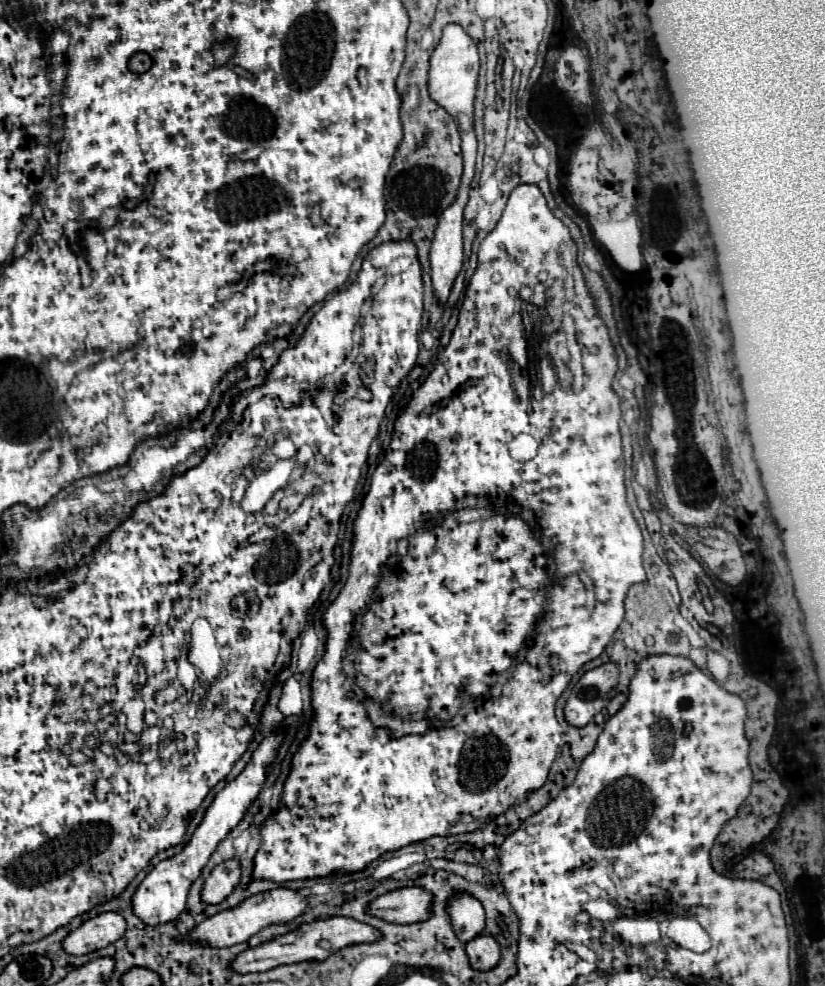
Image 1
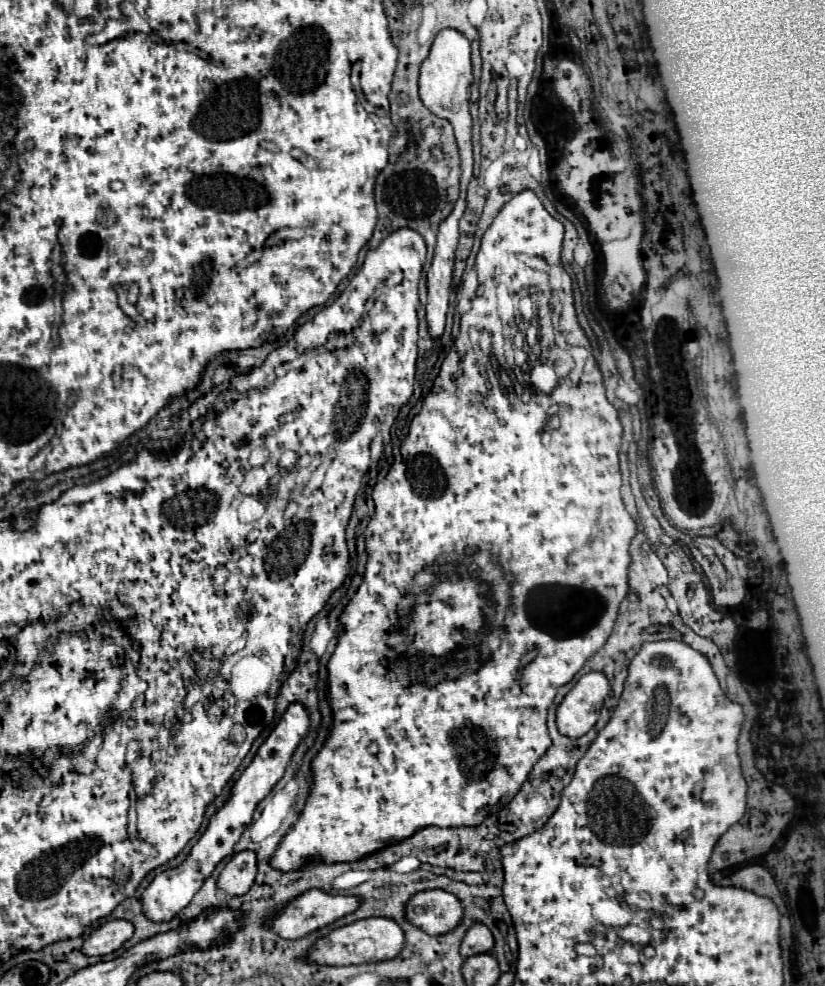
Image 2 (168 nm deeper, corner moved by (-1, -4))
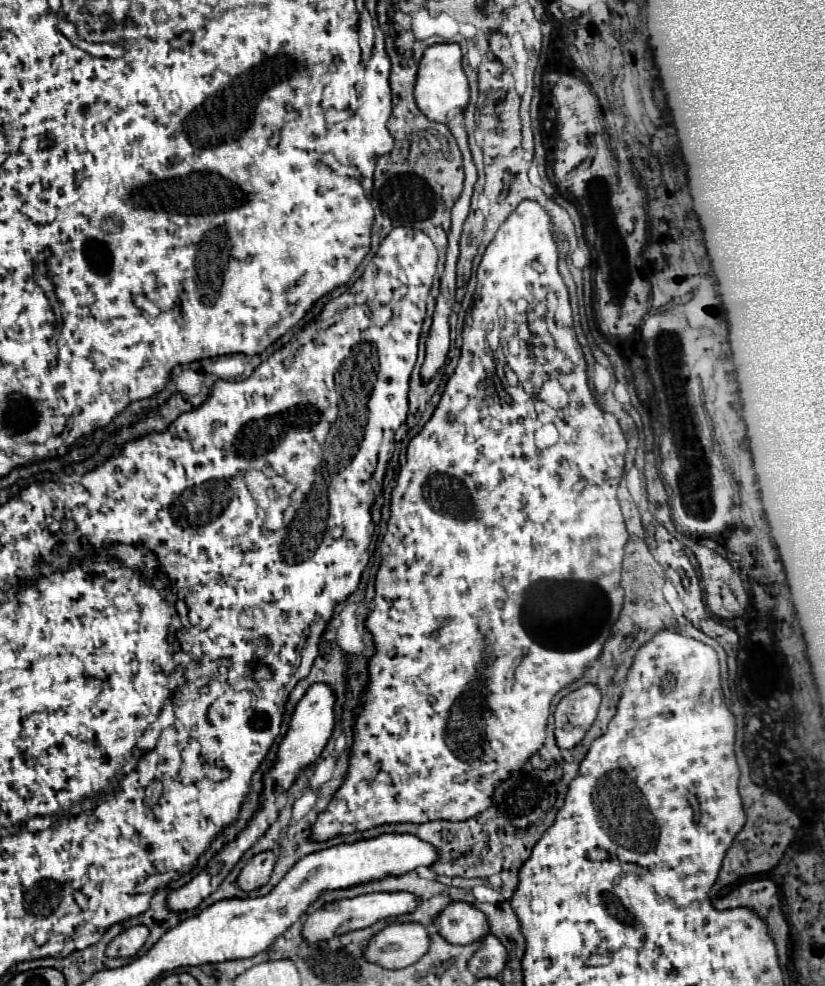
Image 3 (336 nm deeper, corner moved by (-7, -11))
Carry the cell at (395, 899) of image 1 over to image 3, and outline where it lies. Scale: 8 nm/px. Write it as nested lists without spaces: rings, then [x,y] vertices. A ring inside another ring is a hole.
[[[449,902],[433,918],[433,926],[449,944],[471,944],[487,936],[485,914],[467,902]]]

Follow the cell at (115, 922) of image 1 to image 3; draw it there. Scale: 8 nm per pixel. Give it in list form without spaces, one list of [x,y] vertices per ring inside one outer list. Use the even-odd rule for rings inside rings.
[[[131,926],[107,944],[105,954],[109,958],[131,958],[145,944],[147,936],[149,936],[149,930],[145,926]]]

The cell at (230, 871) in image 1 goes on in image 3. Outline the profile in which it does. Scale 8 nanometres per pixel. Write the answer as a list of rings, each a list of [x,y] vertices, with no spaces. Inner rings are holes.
[[[267,850],[267,852],[261,852],[257,856],[253,856],[245,866],[243,870],[239,872],[239,878],[237,878],[237,886],[245,892],[251,892],[251,890],[257,890],[261,886],[265,886],[269,882],[269,876],[273,872],[273,866],[275,866],[275,852]]]

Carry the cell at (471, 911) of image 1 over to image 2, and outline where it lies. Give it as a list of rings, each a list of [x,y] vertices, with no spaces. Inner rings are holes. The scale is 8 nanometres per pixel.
[[[475,923],[467,931],[467,935],[465,935],[463,943],[461,943],[461,957],[467,959],[467,957],[473,957],[473,955],[489,953],[493,949],[493,945],[495,945],[495,939],[493,939],[491,931],[485,925]]]

